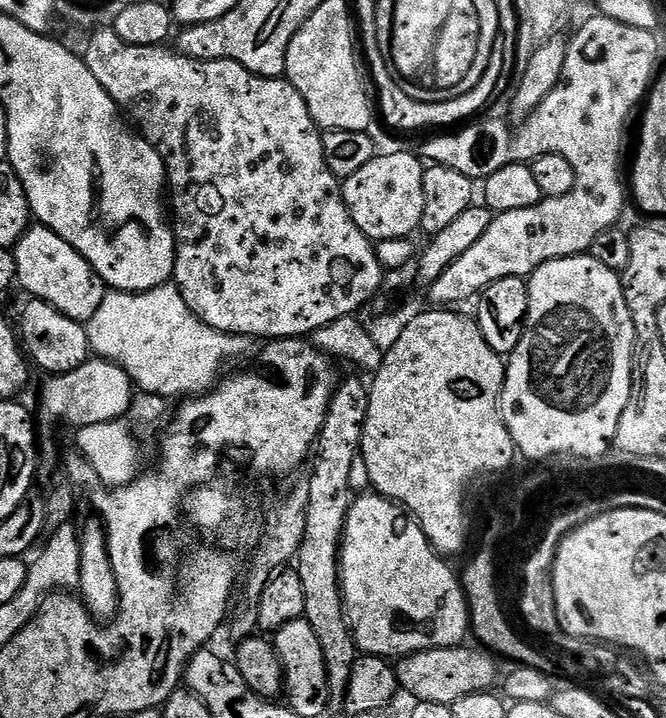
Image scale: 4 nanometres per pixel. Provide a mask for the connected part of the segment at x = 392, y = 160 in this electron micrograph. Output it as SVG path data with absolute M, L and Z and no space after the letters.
M415 151L412 152L388 152L385 156L384 153L378 154L373 160L366 162L362 170L357 170L342 181L346 210L350 218L354 218L354 226L358 226L358 230L362 230L362 234L366 234L373 242L386 238L408 238L413 235L412 231L415 233L419 229L424 201L422 178L426 164Z

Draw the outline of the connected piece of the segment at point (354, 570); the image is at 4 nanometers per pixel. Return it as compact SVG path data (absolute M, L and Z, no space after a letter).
M360 494L355 497L344 517L344 526L340 537L338 549L338 583L344 602L344 615L348 617L348 626L352 629L352 636L356 639L357 649L369 656L382 656L385 658L403 658L412 655L413 652L425 652L431 648L454 648L465 643L464 635L470 632L468 622L468 601L464 599L464 590L461 581L448 569L449 561L441 557L440 553L432 547L426 534L420 529L419 524L411 515L406 514L405 509L398 504L393 504L385 496L379 494Z

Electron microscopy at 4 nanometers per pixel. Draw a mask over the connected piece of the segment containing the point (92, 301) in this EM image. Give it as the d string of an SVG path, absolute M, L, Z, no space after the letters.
M43 226L29 227L28 233L16 243L16 280L29 293L29 297L54 306L66 318L87 322L94 318L98 306L102 306L102 298L106 285L98 273L92 269L90 262L70 246L54 230Z

